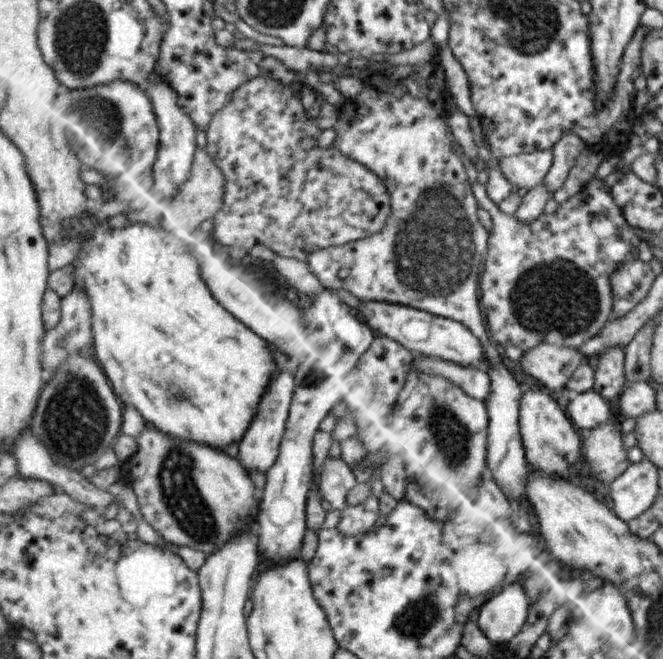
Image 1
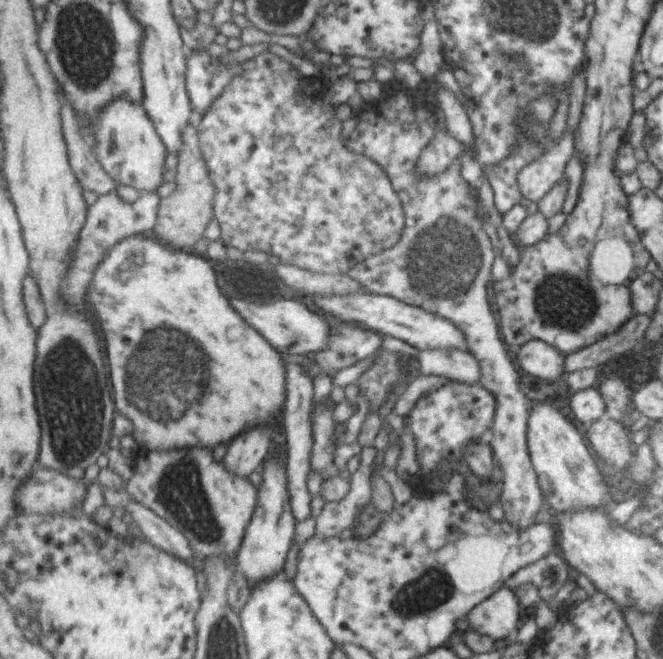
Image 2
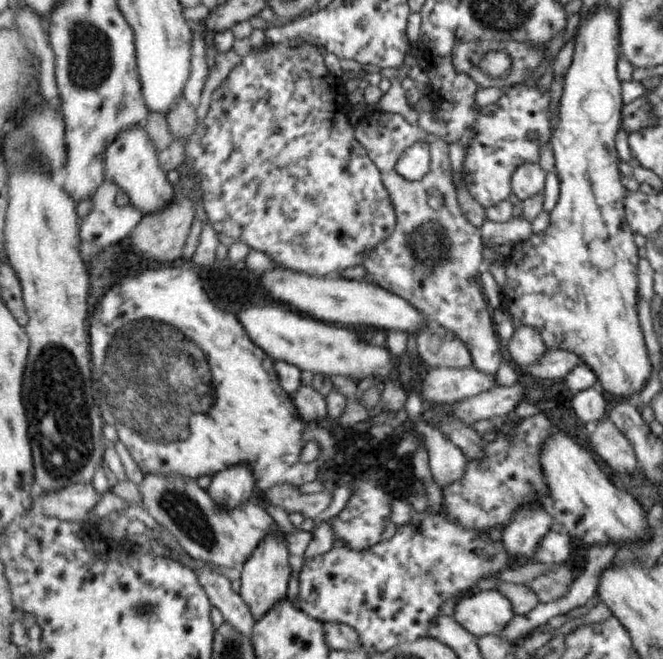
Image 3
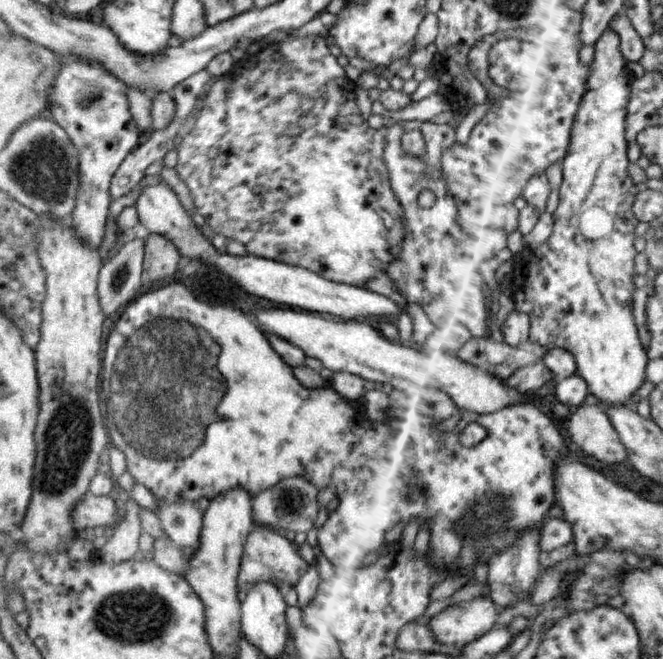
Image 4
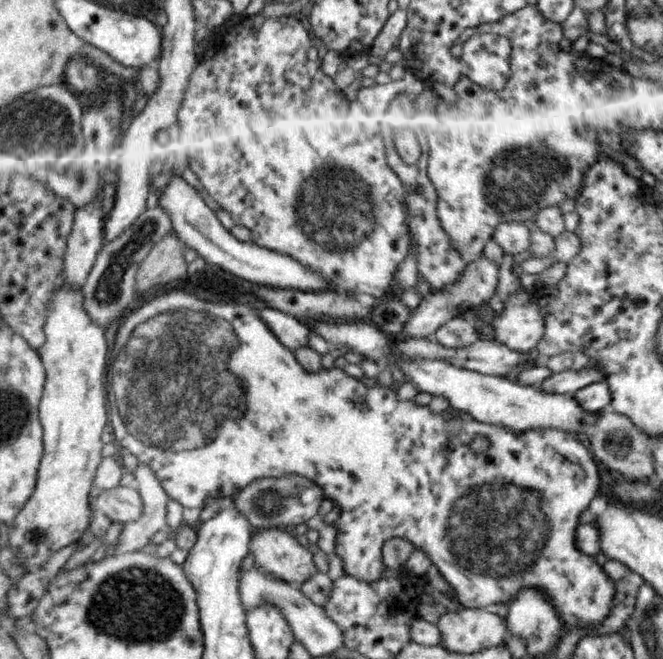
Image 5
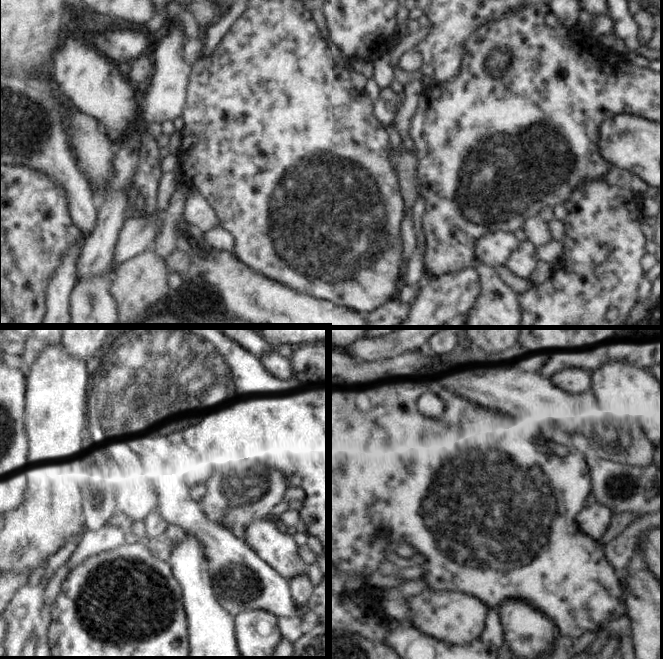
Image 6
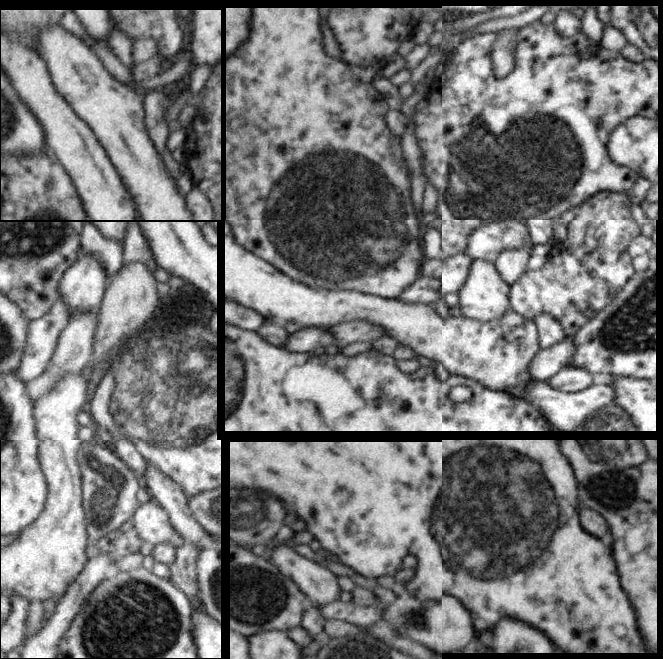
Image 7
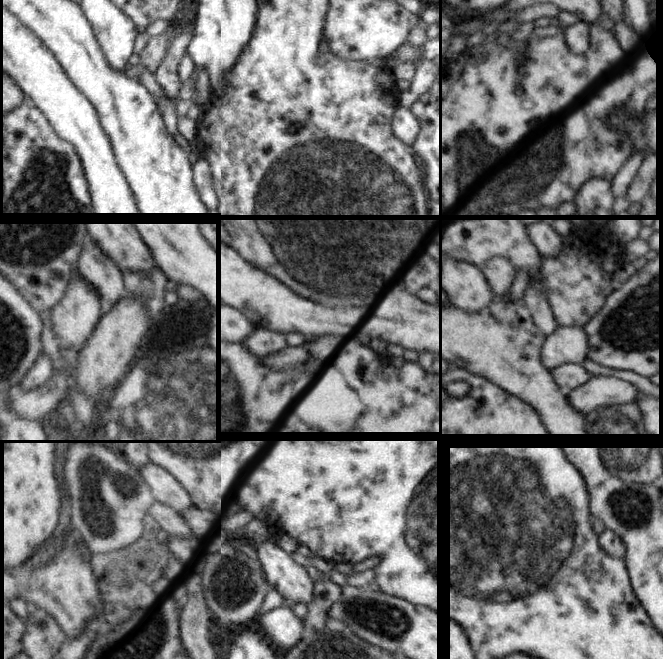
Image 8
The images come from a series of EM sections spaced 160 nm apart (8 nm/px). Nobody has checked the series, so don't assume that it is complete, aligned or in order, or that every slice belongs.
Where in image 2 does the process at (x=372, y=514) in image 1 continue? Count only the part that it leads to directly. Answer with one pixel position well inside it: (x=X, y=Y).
(x=337, y=518)

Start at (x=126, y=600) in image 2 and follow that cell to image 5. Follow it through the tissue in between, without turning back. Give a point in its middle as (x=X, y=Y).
(x=125, y=636)

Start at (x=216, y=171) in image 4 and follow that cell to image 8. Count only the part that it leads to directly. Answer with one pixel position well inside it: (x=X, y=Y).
(x=307, y=178)

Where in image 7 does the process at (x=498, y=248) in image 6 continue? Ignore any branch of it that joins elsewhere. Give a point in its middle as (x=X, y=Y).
(x=490, y=243)

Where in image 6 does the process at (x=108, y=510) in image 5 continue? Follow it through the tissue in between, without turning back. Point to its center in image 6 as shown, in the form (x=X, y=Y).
(x=136, y=498)

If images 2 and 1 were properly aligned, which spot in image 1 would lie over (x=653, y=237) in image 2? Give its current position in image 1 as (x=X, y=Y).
(x=646, y=228)

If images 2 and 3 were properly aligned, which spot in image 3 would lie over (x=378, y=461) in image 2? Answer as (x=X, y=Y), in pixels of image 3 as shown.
(x=376, y=468)

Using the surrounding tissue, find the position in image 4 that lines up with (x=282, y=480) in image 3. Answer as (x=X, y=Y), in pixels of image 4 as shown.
(x=289, y=485)

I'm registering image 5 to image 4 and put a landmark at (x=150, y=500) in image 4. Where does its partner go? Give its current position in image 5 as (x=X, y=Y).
(x=154, y=487)

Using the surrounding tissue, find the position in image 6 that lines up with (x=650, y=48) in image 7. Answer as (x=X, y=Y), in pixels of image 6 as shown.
(x=649, y=44)

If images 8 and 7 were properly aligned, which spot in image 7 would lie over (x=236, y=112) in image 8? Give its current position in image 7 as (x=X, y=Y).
(x=241, y=123)

